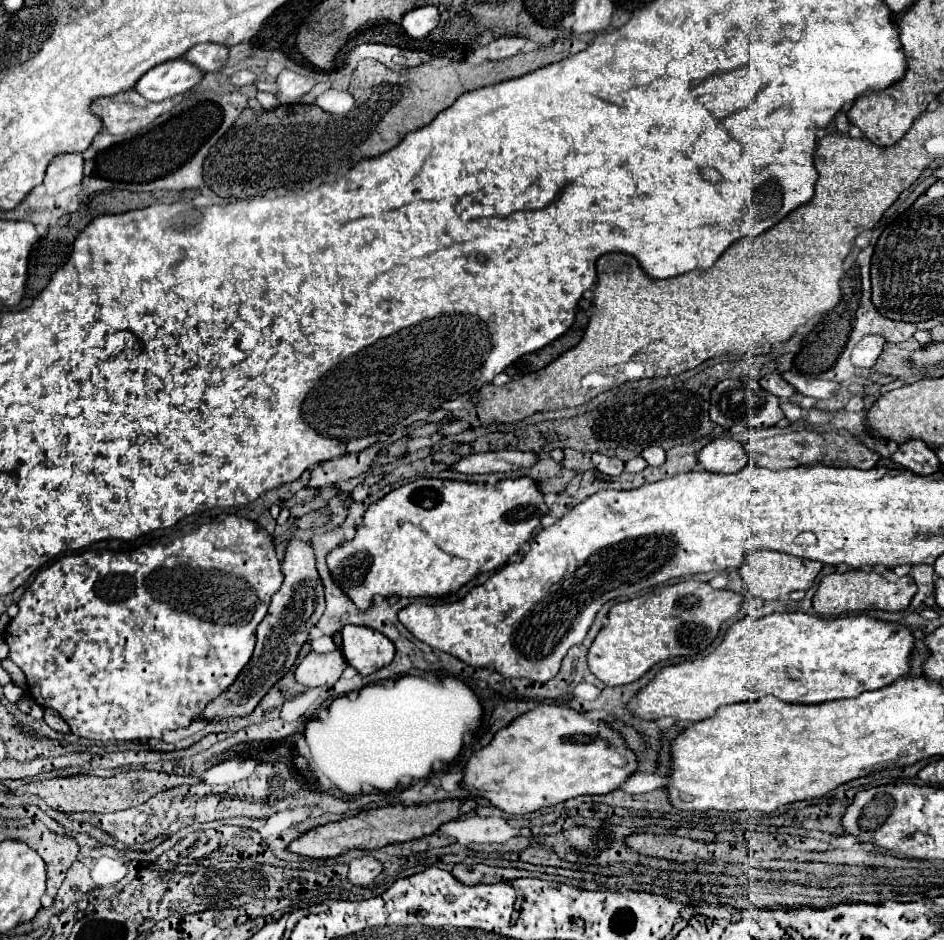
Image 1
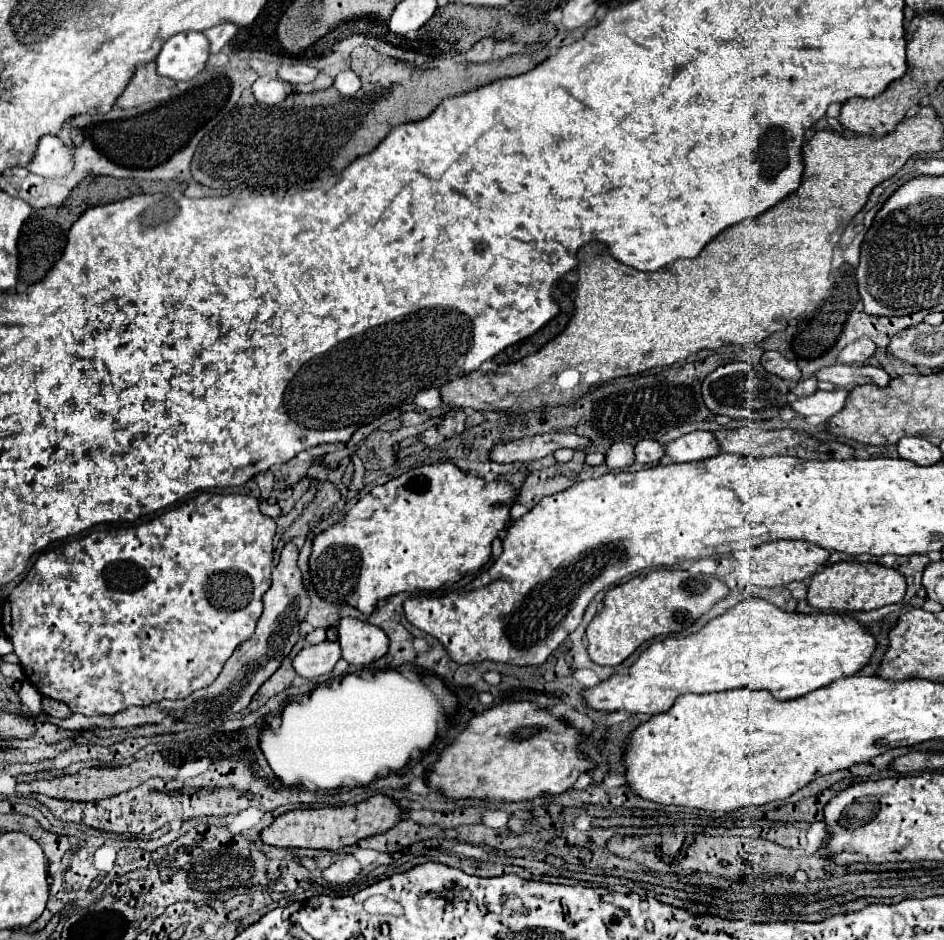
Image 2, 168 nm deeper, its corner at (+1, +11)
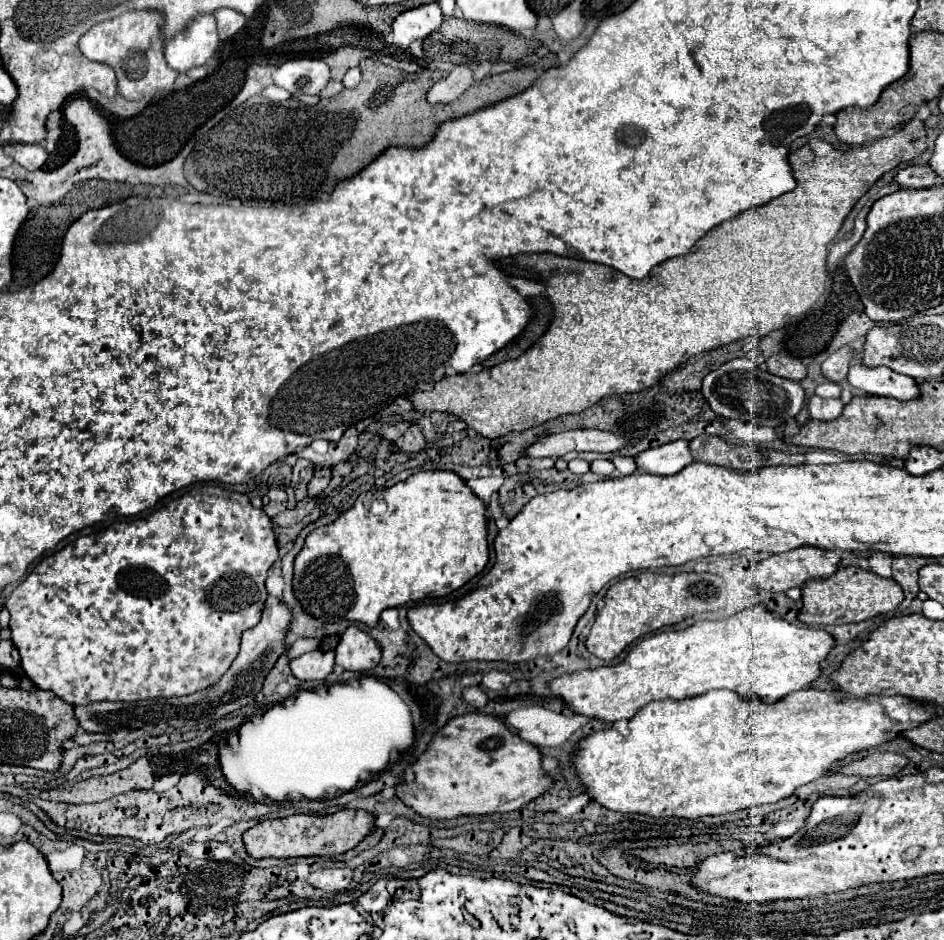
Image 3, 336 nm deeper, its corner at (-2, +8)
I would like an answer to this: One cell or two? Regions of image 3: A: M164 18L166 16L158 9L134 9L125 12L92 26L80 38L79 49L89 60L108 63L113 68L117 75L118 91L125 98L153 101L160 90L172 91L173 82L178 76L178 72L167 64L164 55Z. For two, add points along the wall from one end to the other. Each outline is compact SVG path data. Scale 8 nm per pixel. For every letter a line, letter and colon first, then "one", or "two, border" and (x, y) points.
A: one

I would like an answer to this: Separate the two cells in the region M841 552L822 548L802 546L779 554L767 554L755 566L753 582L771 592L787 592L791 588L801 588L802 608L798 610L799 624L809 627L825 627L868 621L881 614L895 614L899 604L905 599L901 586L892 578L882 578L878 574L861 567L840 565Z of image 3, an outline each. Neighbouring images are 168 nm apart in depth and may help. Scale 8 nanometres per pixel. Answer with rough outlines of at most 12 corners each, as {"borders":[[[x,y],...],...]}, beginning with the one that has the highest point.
{"borders":[[[802,546],[767,554],[753,582],[787,592],[830,578],[840,551]],[[838,568],[801,587],[799,624],[825,627],[895,614],[892,578]]]}

